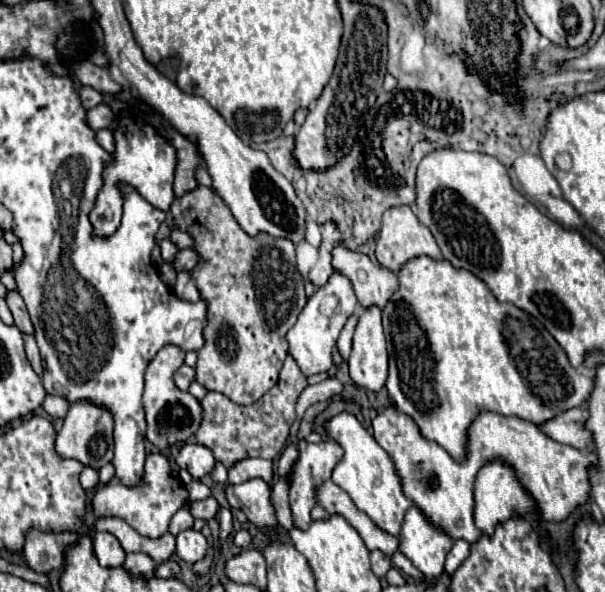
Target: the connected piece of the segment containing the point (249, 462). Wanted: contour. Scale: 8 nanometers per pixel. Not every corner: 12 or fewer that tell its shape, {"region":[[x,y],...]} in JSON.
{"region":[[243,459],[229,469],[229,483],[253,477],[271,483],[273,461]]}

